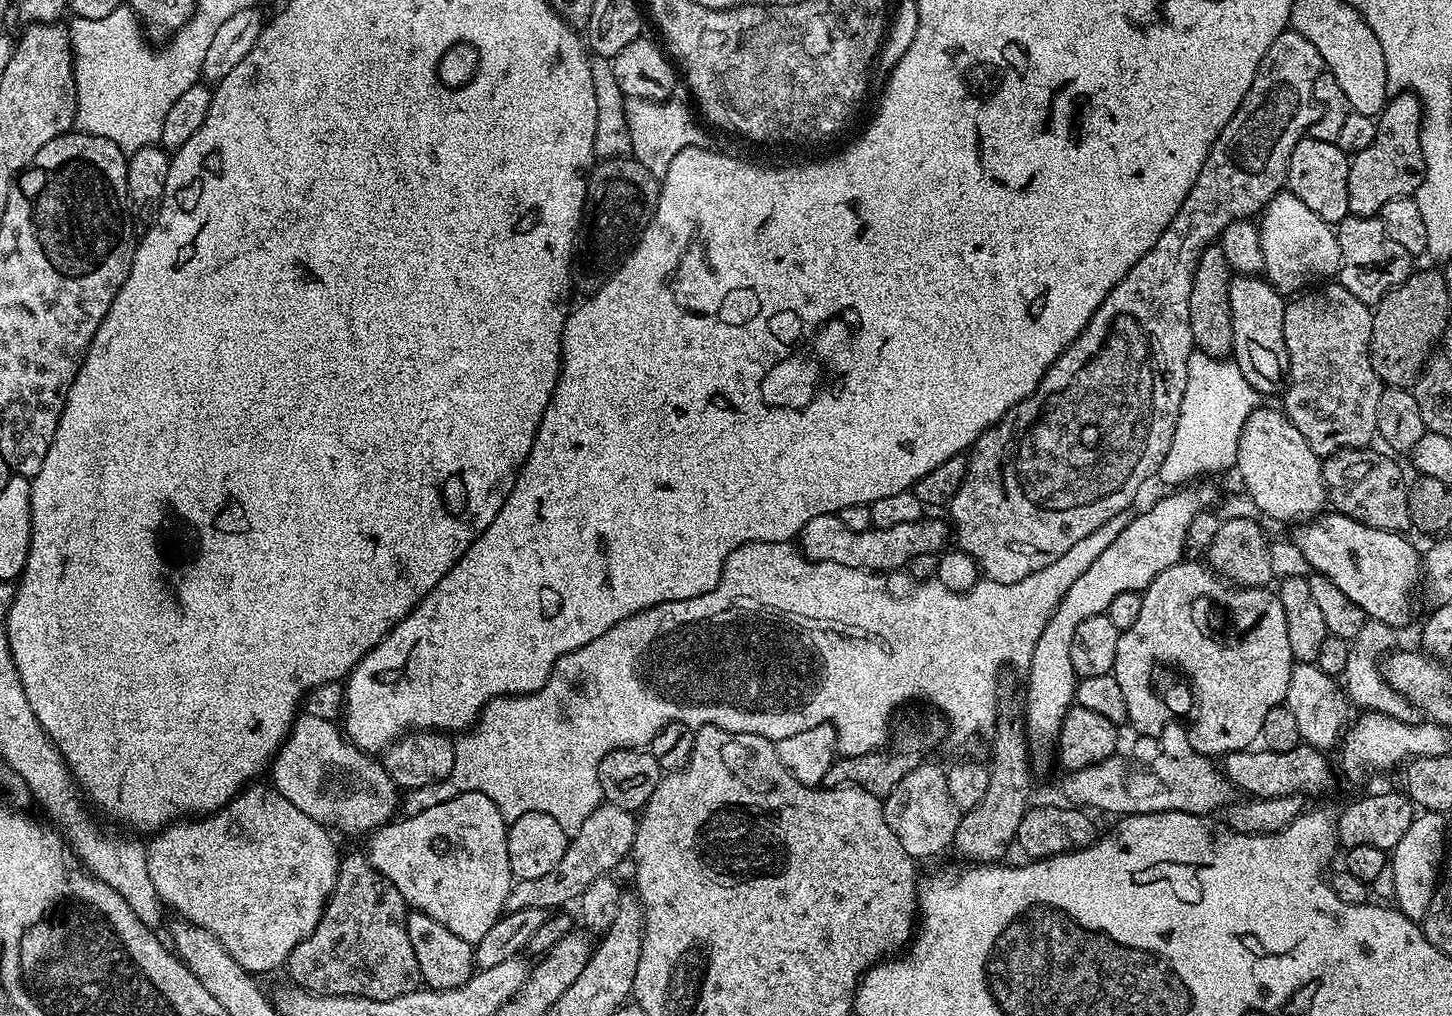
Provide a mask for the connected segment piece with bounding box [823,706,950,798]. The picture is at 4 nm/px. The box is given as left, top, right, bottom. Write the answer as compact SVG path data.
M931 706L925 707L925 709L921 716L912 716L901 726L900 745L897 748L889 747L887 750L871 752L870 754L837 758L830 766L830 770L826 770L823 787L851 786L866 790L875 796L887 798L894 790L894 786L898 786L898 782L902 782L902 778L906 774L910 774L910 770L914 770L921 764L927 757L924 756L927 752L934 751L944 739L949 739L950 725L945 720L944 713L936 711Z

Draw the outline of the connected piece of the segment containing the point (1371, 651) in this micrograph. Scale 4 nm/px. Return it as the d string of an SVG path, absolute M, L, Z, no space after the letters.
M1367 617L1361 630L1351 641L1348 663L1343 672L1342 680L1345 695L1355 707L1357 705L1360 710L1384 713L1388 717L1394 717L1404 723L1411 723L1415 719L1416 710L1406 697L1400 695L1386 681L1379 664L1380 660L1376 658L1382 650L1387 649L1386 651L1389 651L1393 647L1391 644L1392 639L1396 636L1395 632L1397 631L1391 625L1382 622L1380 619Z

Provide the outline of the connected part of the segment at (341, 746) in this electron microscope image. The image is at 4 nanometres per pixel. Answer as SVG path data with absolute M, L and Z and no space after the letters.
M307 714L297 715L292 731L284 741L284 747L276 753L270 765L271 772L271 783L276 791L281 792L286 798L286 802L298 806L302 814L314 818L314 822L323 824L325 828L337 833L371 833L389 823L397 815L402 804L401 789L396 787L383 763L375 755L356 747L333 721L314 718Z

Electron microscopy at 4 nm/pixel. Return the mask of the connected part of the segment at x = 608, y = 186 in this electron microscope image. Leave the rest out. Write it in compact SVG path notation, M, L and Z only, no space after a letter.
M628 156L601 159L589 171L584 219L574 249L575 267L572 269L572 287L577 293L581 292L581 297L587 298L602 290L631 252L633 244L652 221L658 206L660 185L658 177L650 174L642 162Z

